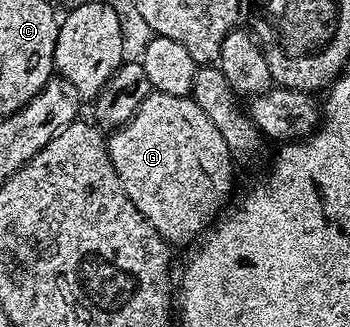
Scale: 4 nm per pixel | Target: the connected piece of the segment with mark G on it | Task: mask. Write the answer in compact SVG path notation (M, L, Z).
M152 90L149 98L141 102L137 114L133 114L130 122L122 128L114 129L107 136L107 148L113 170L117 170L121 186L125 186L125 194L133 198L133 206L137 206L137 210L145 214L147 221L171 246L190 245L198 241L224 211L223 200L229 199L235 188L237 164L231 159L229 146L225 146L225 138L221 138L217 126L209 122L205 110L201 110L201 106L197 106L197 102L190 96L161 94Z

